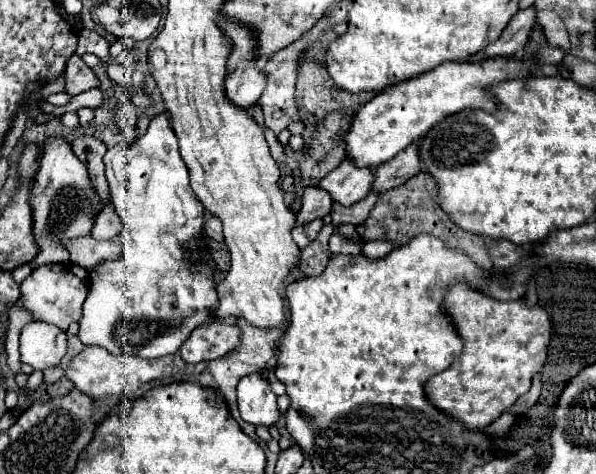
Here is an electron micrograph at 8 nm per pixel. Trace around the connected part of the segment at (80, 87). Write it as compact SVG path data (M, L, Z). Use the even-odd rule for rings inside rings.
M72 55L66 63L66 71L64 71L64 79L66 79L66 93L68 95L78 95L82 91L100 87L100 79L94 75L94 71L82 61L80 55Z

